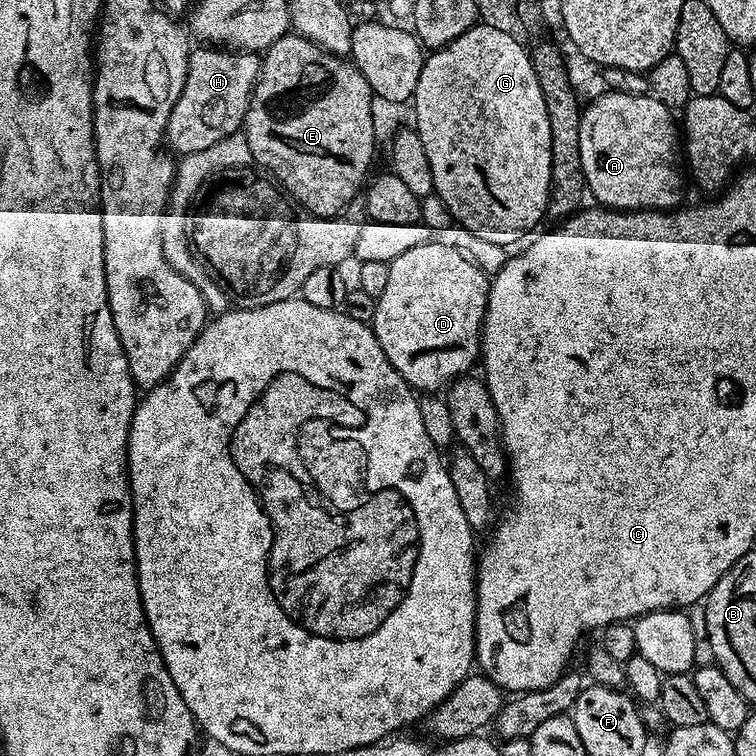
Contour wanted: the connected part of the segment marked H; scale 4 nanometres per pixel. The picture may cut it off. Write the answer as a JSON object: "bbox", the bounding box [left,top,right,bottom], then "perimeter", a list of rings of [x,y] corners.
{"bbox":[171,46,261,151],"perimeter":[[[200,46],[188,58],[188,73],[184,79],[184,89],[172,107],[171,123],[176,124],[176,140],[180,144],[188,144],[191,151],[206,150],[214,146],[214,142],[222,142],[222,138],[232,136],[241,131],[244,115],[248,109],[248,100],[256,86],[256,77],[260,75],[261,57],[255,52],[241,50],[225,50],[220,46]]]}

